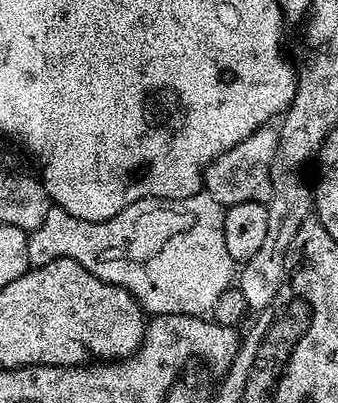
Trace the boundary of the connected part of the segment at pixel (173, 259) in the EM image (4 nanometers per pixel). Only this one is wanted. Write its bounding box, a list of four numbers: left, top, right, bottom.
[28,193,238,317]

